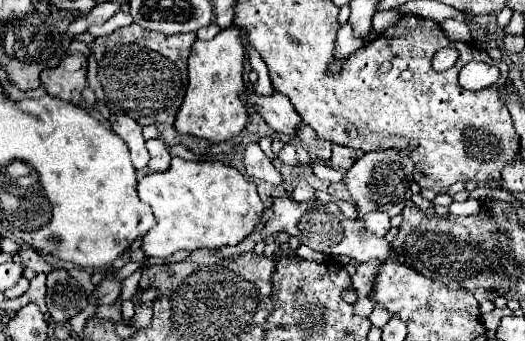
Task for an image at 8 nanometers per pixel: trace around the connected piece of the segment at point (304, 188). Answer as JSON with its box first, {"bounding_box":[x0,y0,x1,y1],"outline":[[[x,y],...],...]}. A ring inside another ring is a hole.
{"bounding_box":[291,182,315,202],"outline":[[[299,182],[299,186],[295,188],[295,192],[291,194],[291,200],[295,202],[303,202],[303,200],[313,200],[315,198],[315,188],[309,186],[307,182]]]}

